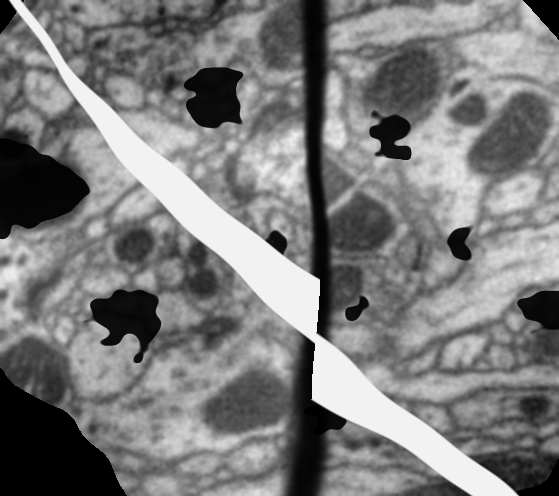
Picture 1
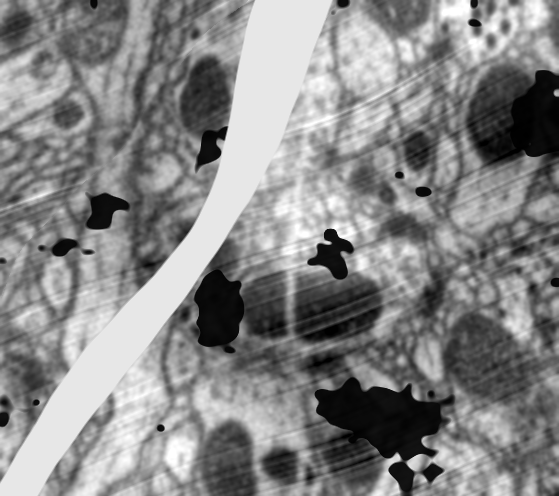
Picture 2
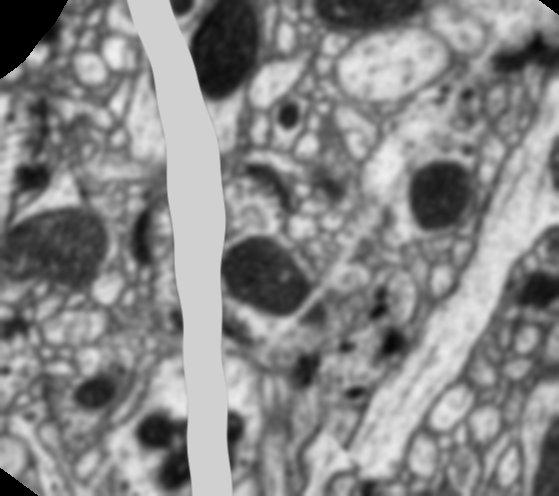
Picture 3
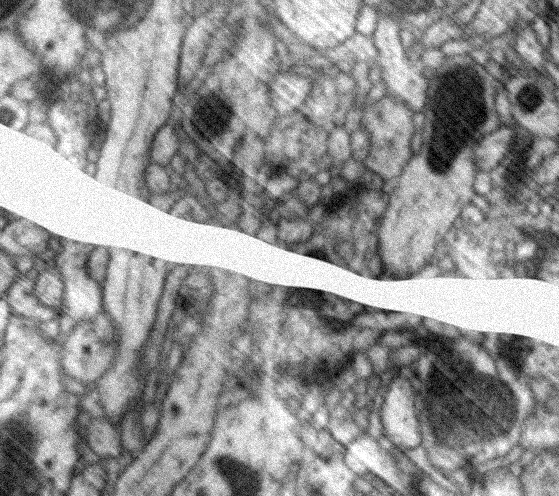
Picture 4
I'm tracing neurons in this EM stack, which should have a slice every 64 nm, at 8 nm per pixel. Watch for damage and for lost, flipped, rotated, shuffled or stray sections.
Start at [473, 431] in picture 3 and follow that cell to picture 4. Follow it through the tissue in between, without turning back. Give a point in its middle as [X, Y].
[48, 286]

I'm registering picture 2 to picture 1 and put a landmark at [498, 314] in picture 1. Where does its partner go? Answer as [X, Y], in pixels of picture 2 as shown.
[66, 350]

